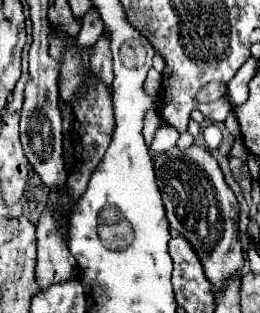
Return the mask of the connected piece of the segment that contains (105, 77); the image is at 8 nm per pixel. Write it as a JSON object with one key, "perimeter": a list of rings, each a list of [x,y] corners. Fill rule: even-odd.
{"perimeter":[[[101,35],[95,45],[91,45],[89,69],[107,87],[113,83],[113,61],[111,61],[111,51],[109,51],[109,39],[105,35]]]}

